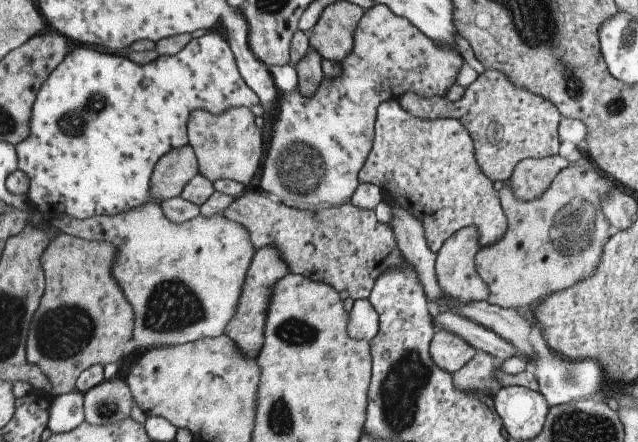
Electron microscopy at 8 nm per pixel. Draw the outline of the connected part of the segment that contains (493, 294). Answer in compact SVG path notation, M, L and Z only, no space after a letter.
M582 162L569 164L566 168L563 168L558 174L554 177L554 180L550 183L550 186L546 189L546 192L542 193L542 196L535 198L531 201L521 201L517 198L514 198L513 192L509 187L509 180L504 182L504 186L499 191L499 199L501 202L502 210L505 212L506 218L508 220L507 229L504 236L501 239L498 239L494 244L489 244L484 248L480 247L475 256L475 267L476 272L482 277L482 280L489 286L489 295L487 301L490 304L498 305L503 309L517 309L520 306L528 306L532 302L536 302L542 296L552 295L557 293L575 284L578 284L580 281L591 277L595 272L598 263L600 262L603 245L606 244L606 240L610 240L610 223L607 221L606 216L603 215L602 205L603 198L609 195L609 192L613 188L612 181L608 176L605 176L598 168L590 166L589 164Z

